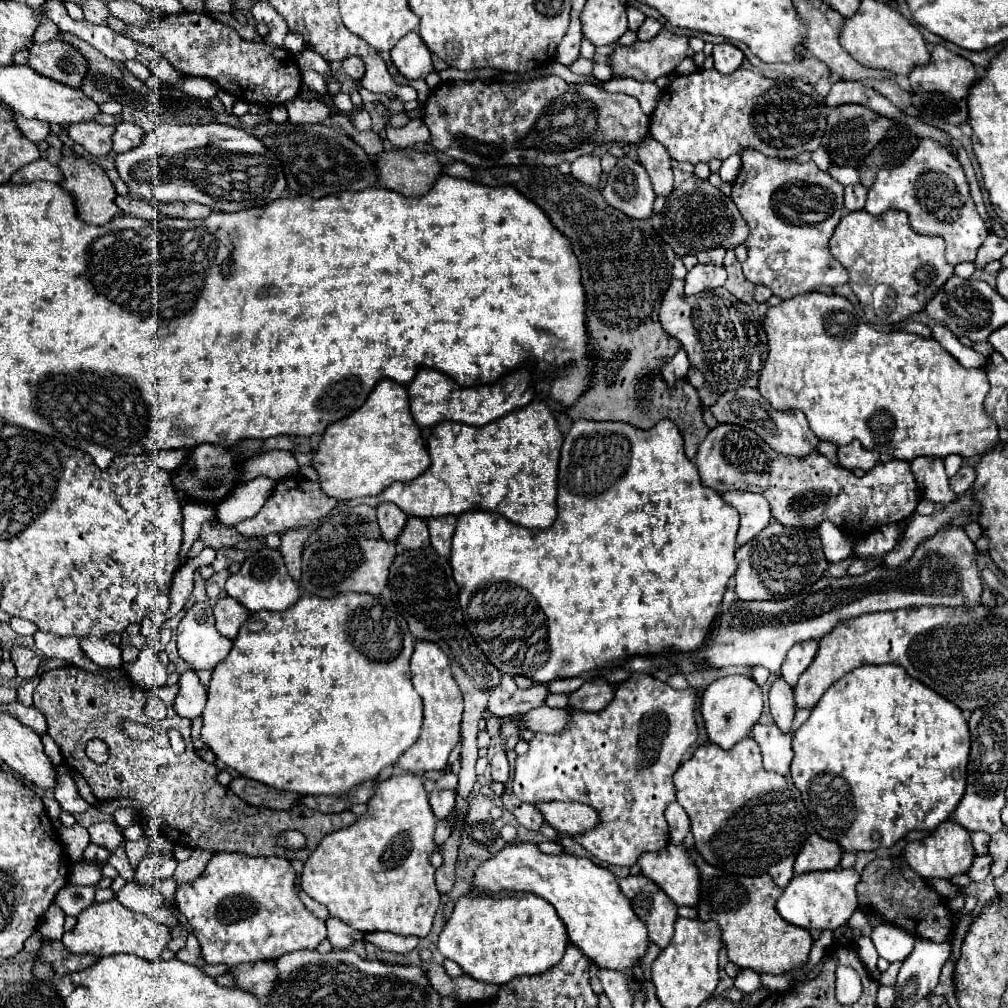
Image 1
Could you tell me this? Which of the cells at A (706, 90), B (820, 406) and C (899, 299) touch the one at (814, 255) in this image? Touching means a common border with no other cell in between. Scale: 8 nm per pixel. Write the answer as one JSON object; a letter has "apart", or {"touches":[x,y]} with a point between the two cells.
{"A":{"touches":[766,155]},"B":{"touches":[799,294]},"C":{"touches":[833,254]}}

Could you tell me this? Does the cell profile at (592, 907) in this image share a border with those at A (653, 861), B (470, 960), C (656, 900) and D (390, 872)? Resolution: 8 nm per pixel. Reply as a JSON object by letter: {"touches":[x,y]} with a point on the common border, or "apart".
{"A":"apart","B":{"touches":[534,894]},"C":{"touches":[633,910]},"D":"apart"}

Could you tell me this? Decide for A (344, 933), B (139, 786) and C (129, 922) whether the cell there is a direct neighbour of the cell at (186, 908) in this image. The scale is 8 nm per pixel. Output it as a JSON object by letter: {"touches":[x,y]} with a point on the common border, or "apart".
{"A":{"touches":[326,928]},"B":{"touches":[252,856]},"C":"apart"}

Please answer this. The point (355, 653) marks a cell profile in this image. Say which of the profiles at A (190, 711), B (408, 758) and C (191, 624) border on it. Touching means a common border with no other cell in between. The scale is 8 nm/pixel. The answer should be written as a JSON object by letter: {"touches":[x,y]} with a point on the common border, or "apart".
{"A":{"touches":[205,702]},"B":{"touches":[421,703]},"C":{"touches":[226,657]}}

